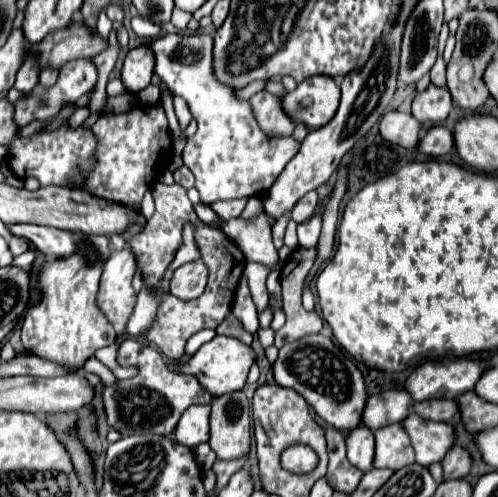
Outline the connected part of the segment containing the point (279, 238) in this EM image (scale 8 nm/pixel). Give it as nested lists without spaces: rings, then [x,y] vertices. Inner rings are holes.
[[[285,212],[277,222],[275,226],[271,228],[271,236],[273,236],[273,246],[279,250],[283,246],[283,234],[285,234],[285,226],[287,226],[287,220],[289,220],[289,212]]]

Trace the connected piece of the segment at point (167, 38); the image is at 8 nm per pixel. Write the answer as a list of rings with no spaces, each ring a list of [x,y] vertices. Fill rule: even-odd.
[[[165,34],[149,44],[155,56],[155,74],[173,94],[185,98],[199,124],[195,136],[187,138],[183,162],[195,174],[195,188],[205,204],[267,192],[285,164],[299,150],[299,144],[293,138],[267,138],[257,126],[249,102],[239,102],[233,88],[215,80],[211,44],[213,40],[207,34]]]

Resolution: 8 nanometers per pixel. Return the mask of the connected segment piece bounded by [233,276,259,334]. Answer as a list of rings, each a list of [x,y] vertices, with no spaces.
[[[243,276],[241,282],[239,282],[239,288],[237,288],[237,298],[235,298],[235,304],[233,304],[233,314],[235,318],[243,324],[243,328],[251,334],[255,334],[259,330],[259,322],[257,322],[257,308],[251,300],[251,294],[249,294],[249,286],[247,286],[247,278]]]

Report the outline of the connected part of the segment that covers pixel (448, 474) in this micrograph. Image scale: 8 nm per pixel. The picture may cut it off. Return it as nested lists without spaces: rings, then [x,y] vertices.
[[[453,446],[451,452],[445,456],[443,460],[443,472],[445,472],[445,480],[457,480],[457,478],[465,478],[469,474],[473,466],[473,460],[469,456],[469,452],[461,446]]]

